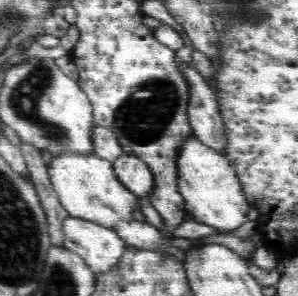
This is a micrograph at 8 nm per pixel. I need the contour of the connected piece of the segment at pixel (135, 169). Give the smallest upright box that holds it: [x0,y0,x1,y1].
[113,153,154,196]

